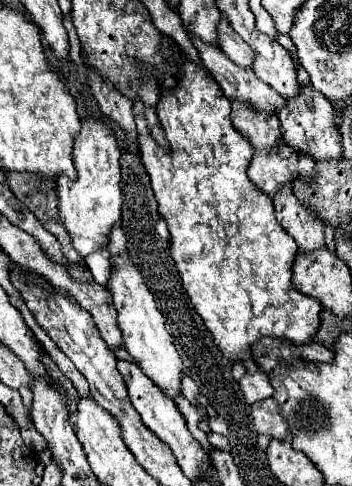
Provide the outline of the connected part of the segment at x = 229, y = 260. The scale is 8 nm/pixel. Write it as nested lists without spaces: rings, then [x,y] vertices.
[[[189,59],[183,61],[183,81],[179,81],[179,89],[173,89],[163,101],[159,101],[159,121],[165,129],[171,151],[163,151],[149,135],[143,105],[135,103],[133,113],[139,131],[141,163],[151,177],[159,213],[169,225],[171,257],[183,279],[183,289],[213,335],[213,343],[233,363],[253,359],[251,345],[261,337],[279,337],[295,345],[311,343],[321,325],[321,303],[299,293],[291,283],[293,261],[297,257],[295,241],[275,219],[273,201],[265,193],[259,193],[247,177],[253,149],[233,127],[229,117],[231,101],[219,93],[215,79]]]

